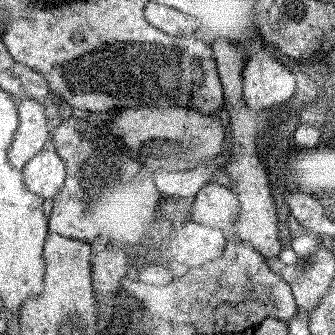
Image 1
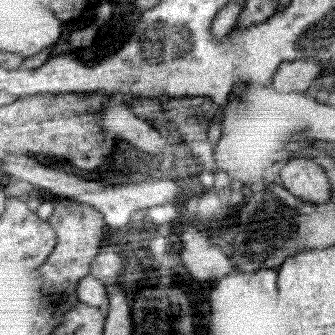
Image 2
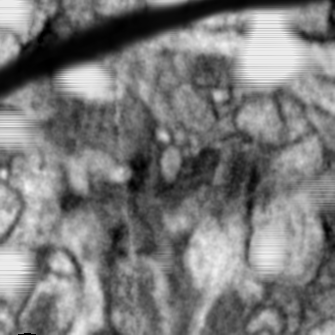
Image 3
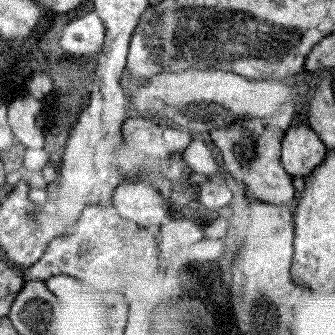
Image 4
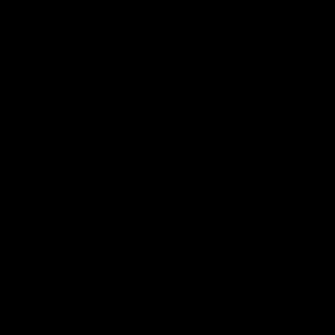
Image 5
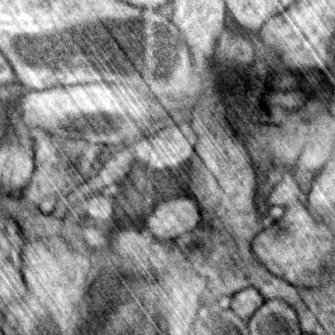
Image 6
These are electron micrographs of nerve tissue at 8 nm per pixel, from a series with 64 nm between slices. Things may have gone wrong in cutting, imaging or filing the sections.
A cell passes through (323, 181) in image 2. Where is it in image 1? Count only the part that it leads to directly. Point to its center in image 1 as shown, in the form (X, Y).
(44, 176)

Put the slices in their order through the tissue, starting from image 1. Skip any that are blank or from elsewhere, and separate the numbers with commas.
1, 4, 6, 3, 2

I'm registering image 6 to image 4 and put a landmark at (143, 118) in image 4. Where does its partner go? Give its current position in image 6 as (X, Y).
(172, 130)

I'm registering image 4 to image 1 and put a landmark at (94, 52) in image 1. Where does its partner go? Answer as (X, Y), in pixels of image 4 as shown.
(261, 20)

